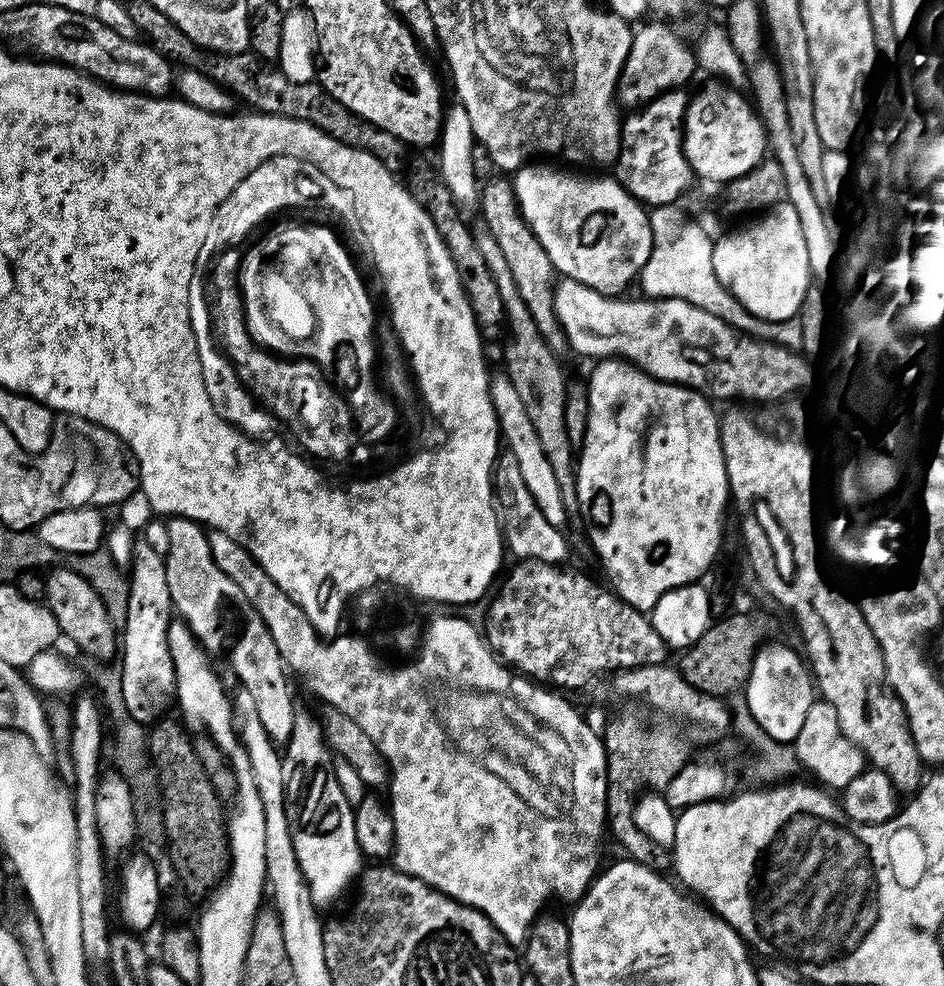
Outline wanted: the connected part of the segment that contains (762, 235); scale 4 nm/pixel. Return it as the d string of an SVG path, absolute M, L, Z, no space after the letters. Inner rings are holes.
M781 202L773 204L756 219L760 218L745 228L715 237L714 272L721 286L741 304L749 317L788 320L792 316L793 319L799 313L813 279L798 211L790 203ZM780 251L789 251L788 256L780 257Z

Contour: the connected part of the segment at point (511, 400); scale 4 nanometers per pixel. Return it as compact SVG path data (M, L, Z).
M507 374L493 375L488 381L490 398L494 402L494 414L500 427L500 435L507 451L514 454L514 459L518 462L518 470L522 473L522 478L526 481L526 490L530 490L530 495L534 502L538 502L538 510L550 522L550 526L563 529L564 523L570 520L570 513L562 502L562 492L558 490L558 478L554 478L554 468L550 462L546 462L546 454L542 450L542 442L538 442L538 433L534 431L534 426L526 414L526 405L522 402L518 390L514 390L514 382L510 382Z

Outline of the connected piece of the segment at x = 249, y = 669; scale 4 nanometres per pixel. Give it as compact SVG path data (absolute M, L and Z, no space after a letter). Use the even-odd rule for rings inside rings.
M251 615L246 621L246 628L235 644L230 662L238 676L247 696L252 702L251 709L256 714L264 731L275 745L285 745L293 730L293 718L296 706L286 680L286 666L274 645L273 636L269 634L260 616Z

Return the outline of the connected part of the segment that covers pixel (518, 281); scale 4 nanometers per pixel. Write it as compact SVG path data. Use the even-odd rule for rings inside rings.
M494 178L487 185L485 183L480 190L479 207L486 222L485 227L501 247L502 254L509 263L510 274L513 275L515 285L518 286L518 292L526 302L527 309L530 310L531 317L534 318L544 341L553 352L563 353L562 350L567 349L567 340L553 310L556 271L546 250L520 214L513 183L504 178Z

